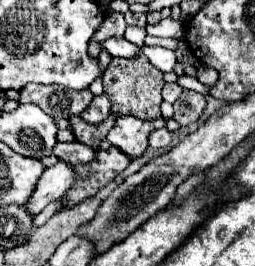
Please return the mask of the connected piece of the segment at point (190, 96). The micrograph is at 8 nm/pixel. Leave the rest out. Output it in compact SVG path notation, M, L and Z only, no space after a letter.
M183 90L181 96L173 102L173 108L175 108L173 118L177 120L177 124L181 128L185 128L185 126L199 120L205 106L207 106L207 100L205 100L203 94L197 94L193 90Z

